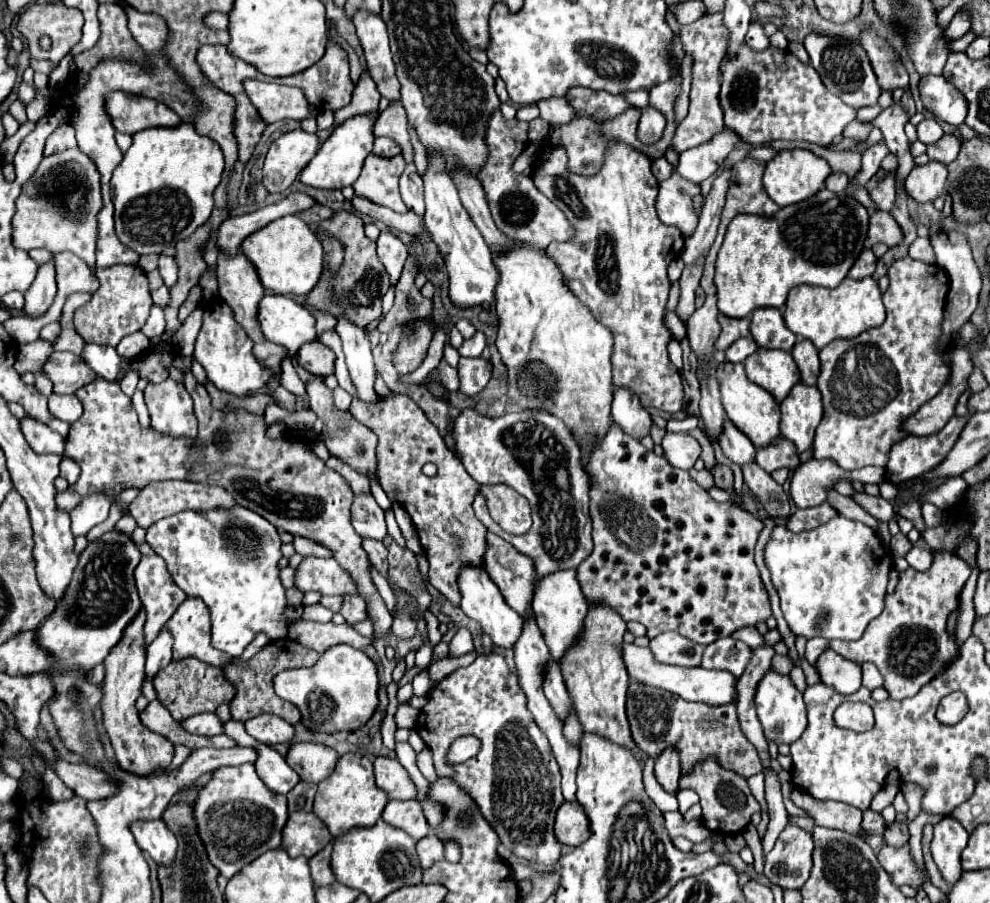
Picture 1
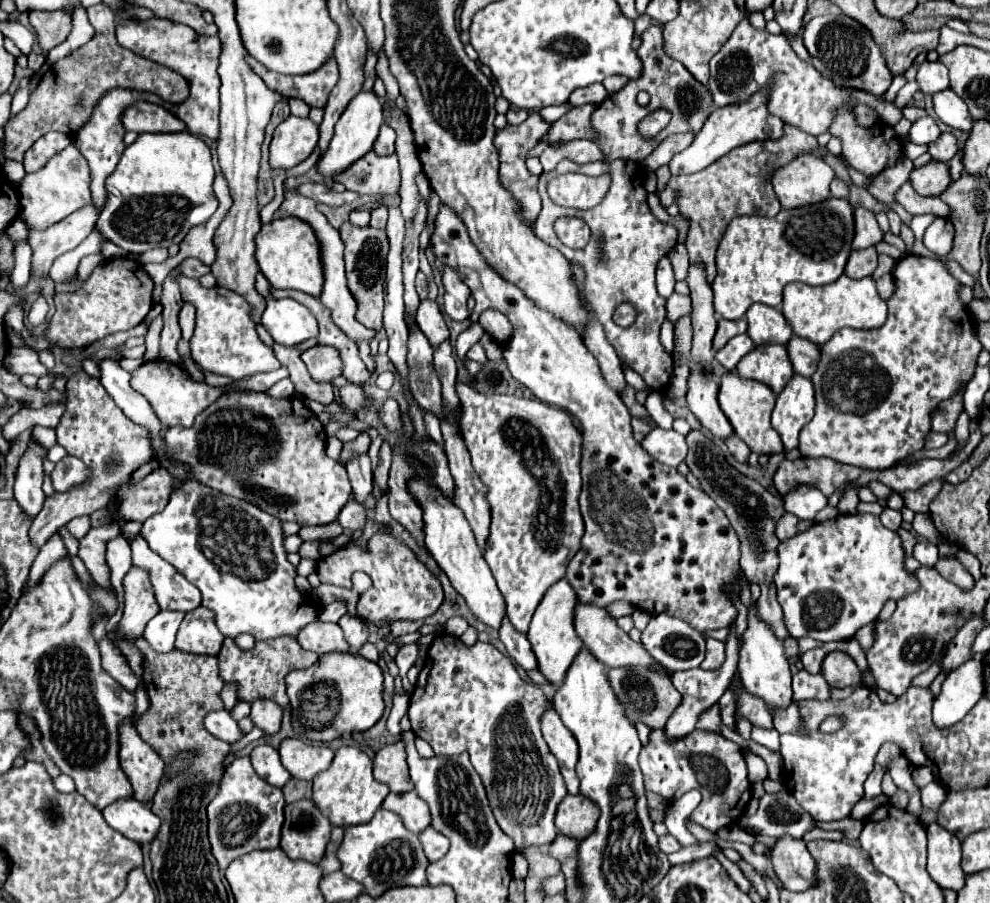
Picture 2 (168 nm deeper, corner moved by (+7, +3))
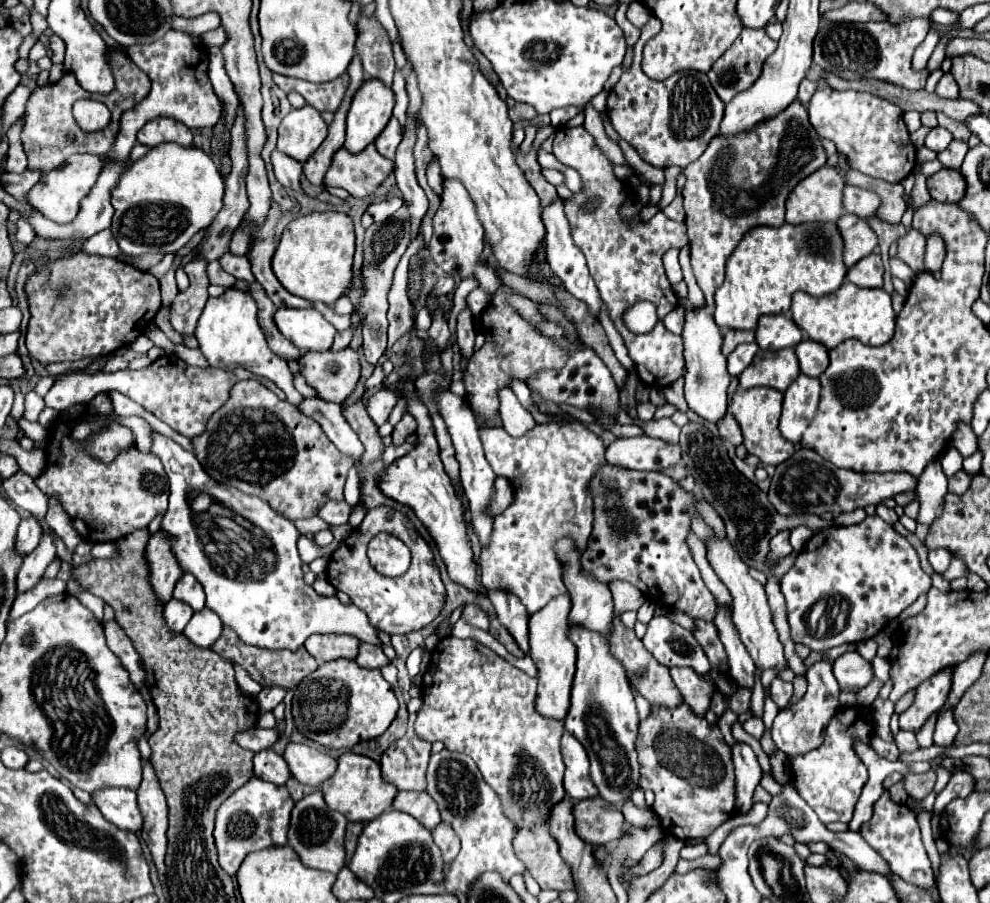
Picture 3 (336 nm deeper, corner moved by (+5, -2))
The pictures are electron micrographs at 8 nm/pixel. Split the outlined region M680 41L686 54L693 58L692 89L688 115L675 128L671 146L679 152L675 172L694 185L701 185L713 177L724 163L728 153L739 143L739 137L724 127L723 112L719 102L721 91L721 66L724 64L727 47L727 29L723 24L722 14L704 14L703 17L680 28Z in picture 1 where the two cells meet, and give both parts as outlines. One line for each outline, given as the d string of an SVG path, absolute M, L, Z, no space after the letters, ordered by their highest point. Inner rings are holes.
M704 14L694 23L682 26L679 35L685 53L691 55L694 61L688 115L675 128L675 135L671 141L672 148L682 153L687 149L706 144L725 128L719 94L721 66L725 61L724 54L727 47L727 29L724 27L722 14Z
M724 128L706 144L679 153L675 172L694 185L701 185L713 177L730 153L739 143L739 137Z

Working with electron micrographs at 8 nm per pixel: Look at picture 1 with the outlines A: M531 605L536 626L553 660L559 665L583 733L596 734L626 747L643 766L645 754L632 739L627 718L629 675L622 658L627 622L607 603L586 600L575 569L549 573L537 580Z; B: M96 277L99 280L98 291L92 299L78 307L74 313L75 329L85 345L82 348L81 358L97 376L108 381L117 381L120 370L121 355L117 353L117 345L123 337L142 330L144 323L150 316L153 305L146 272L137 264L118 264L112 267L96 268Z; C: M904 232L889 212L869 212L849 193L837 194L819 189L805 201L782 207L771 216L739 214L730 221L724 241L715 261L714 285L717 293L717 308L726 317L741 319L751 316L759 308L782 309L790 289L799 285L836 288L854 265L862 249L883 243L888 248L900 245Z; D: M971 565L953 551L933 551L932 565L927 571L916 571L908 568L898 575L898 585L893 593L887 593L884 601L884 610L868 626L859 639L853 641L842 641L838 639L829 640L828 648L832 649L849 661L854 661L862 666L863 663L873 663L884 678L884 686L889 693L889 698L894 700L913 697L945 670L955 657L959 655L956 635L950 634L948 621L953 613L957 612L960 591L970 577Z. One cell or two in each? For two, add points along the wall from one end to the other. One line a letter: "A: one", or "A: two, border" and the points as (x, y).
A: two, border (590, 603), (581, 631), (557, 662)
B: two, border (85, 343), (93, 342), (116, 348)
C: two, border (870, 213), (864, 241), (865, 247)
D: one

